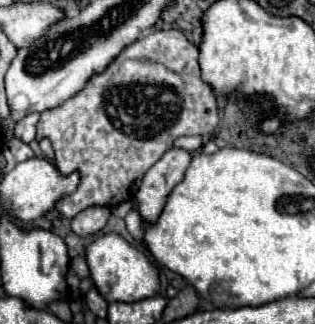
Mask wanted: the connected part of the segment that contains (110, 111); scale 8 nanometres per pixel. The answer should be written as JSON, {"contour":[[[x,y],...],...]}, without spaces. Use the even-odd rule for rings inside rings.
{"contour":[[[153,30],[149,36],[145,36],[145,38],[137,40],[135,44],[127,46],[127,48],[115,58],[115,62],[111,64],[111,68],[107,68],[107,72],[105,72],[103,76],[93,76],[93,78],[87,82],[87,88],[83,88],[83,92],[75,94],[71,100],[63,102],[59,108],[53,108],[53,110],[47,110],[47,112],[41,114],[41,120],[39,120],[39,124],[37,124],[37,140],[43,138],[43,136],[47,136],[47,138],[51,140],[51,144],[53,144],[53,148],[55,148],[55,164],[57,164],[57,168],[59,168],[63,174],[73,172],[73,170],[79,170],[79,172],[81,172],[79,188],[77,188],[71,196],[63,198],[63,200],[57,204],[57,210],[59,210],[65,218],[73,218],[73,216],[77,216],[81,210],[85,210],[85,208],[89,208],[89,206],[115,206],[115,204],[119,204],[119,202],[123,202],[123,200],[131,200],[131,198],[135,196],[139,184],[141,184],[143,174],[155,164],[155,160],[159,160],[159,156],[163,156],[163,152],[167,152],[167,150],[173,146],[173,140],[175,140],[175,138],[179,138],[179,136],[193,136],[193,134],[203,136],[203,134],[211,134],[211,132],[215,130],[215,126],[217,126],[217,122],[219,122],[219,116],[217,116],[217,100],[215,100],[215,94],[213,94],[211,86],[201,80],[201,70],[199,70],[197,58],[199,58],[199,48],[197,48],[195,44],[191,44],[191,42],[185,38],[183,32],[179,32],[179,30]]]}

